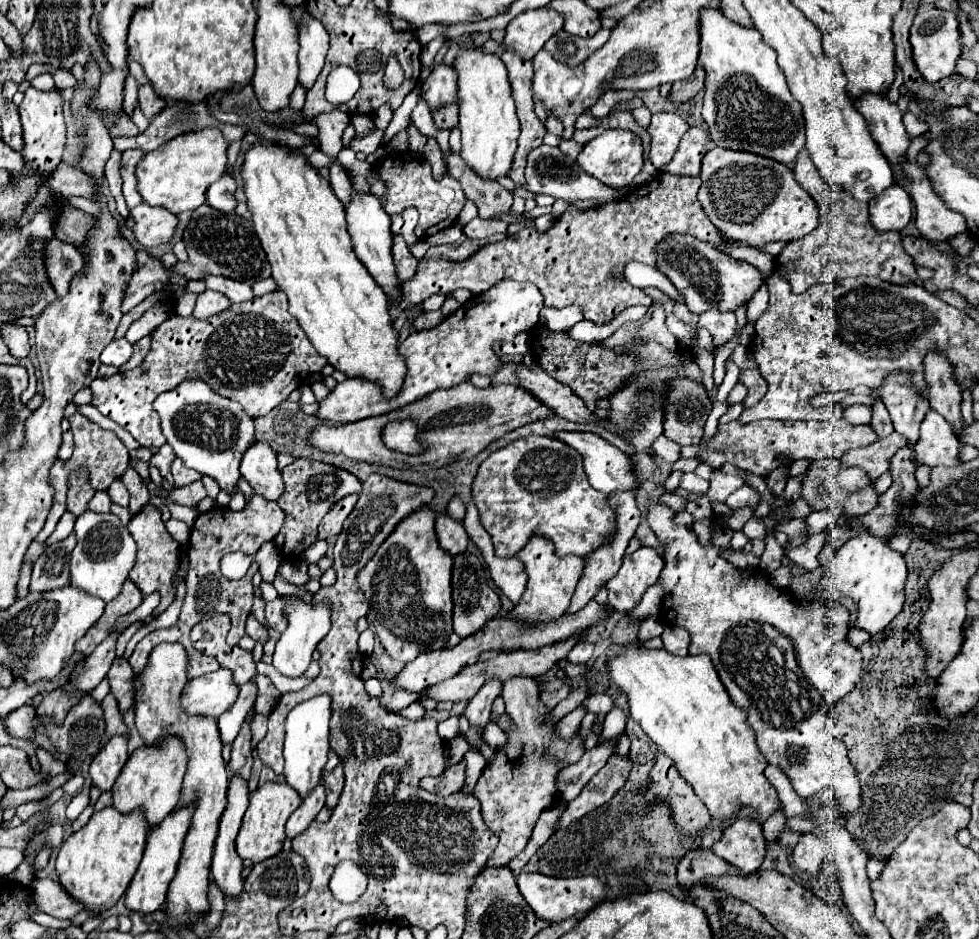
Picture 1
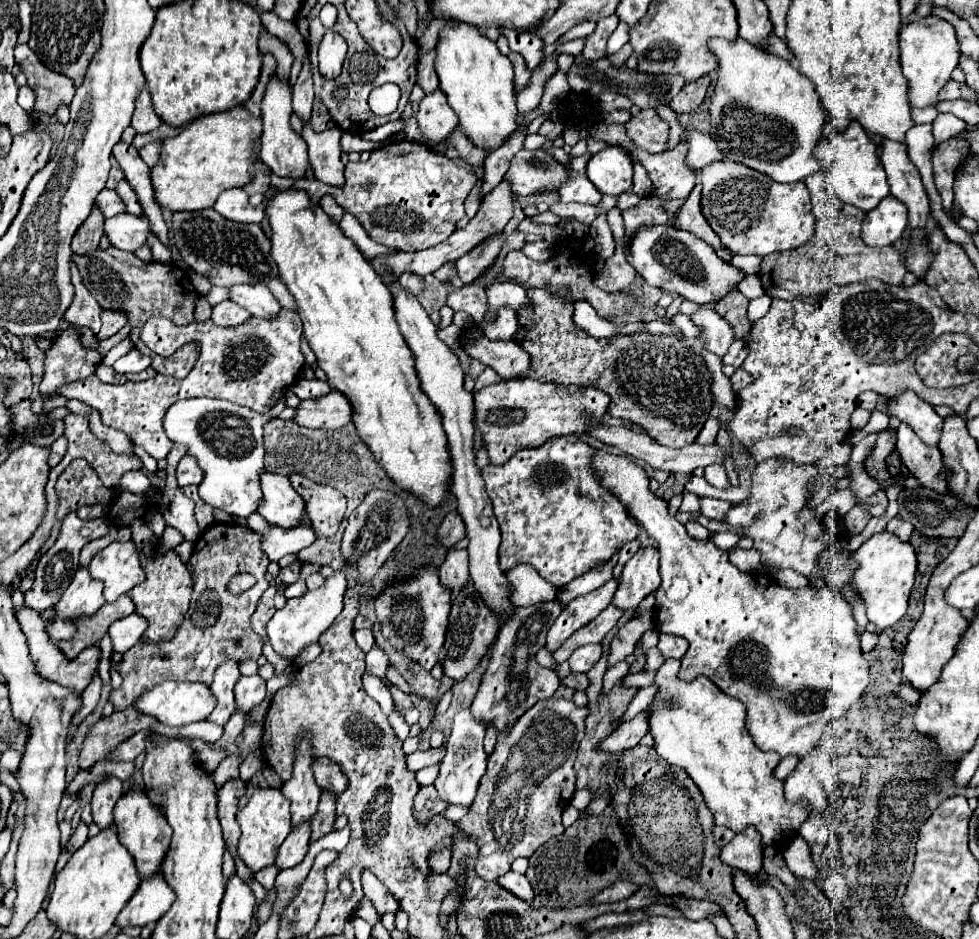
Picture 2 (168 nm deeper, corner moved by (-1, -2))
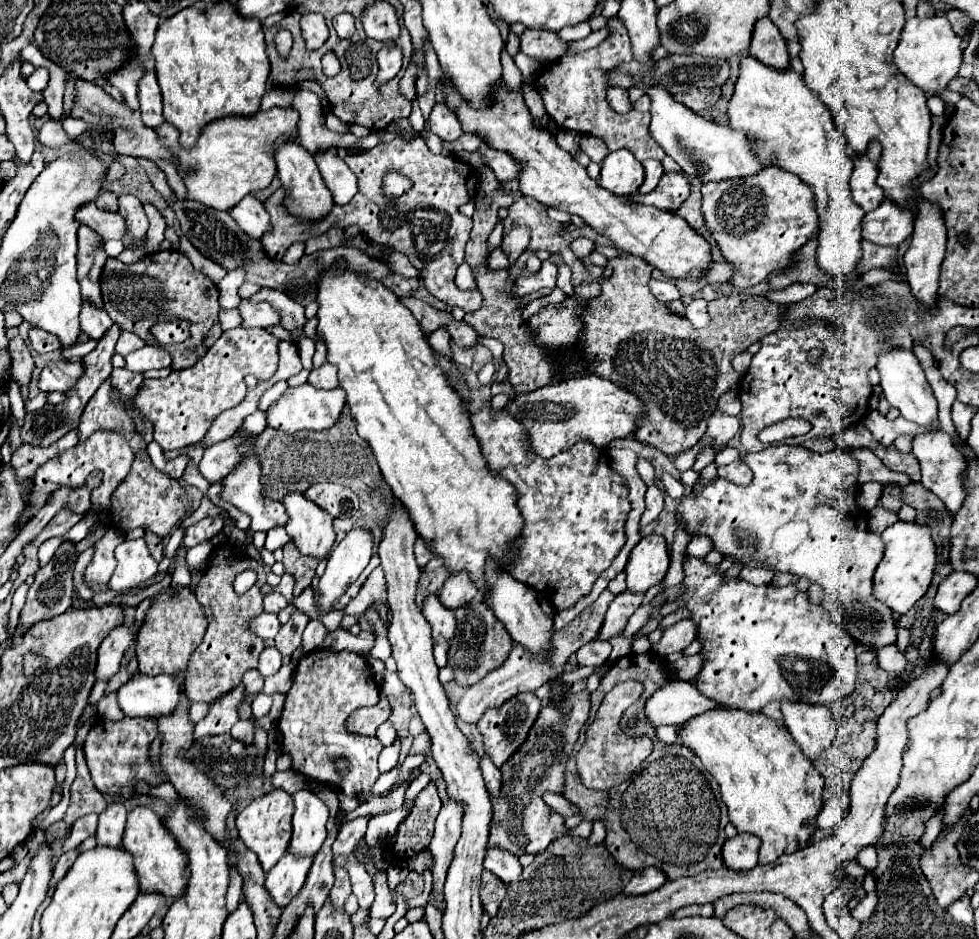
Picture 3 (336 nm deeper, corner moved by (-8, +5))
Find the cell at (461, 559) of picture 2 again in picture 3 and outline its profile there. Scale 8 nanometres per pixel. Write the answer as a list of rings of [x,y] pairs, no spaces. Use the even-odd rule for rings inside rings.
[[[459,571],[447,577],[447,581],[443,583],[441,591],[439,591],[439,599],[443,601],[443,605],[455,609],[459,605],[465,605],[467,601],[471,601],[477,595],[477,587],[471,579],[469,571]]]

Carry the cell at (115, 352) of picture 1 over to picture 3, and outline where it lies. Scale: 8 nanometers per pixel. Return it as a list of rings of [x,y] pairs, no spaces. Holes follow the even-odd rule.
[[[145,345],[137,351],[131,351],[125,357],[125,367],[131,369],[133,373],[145,373],[147,369],[161,369],[169,365],[171,365],[171,357],[159,345]]]

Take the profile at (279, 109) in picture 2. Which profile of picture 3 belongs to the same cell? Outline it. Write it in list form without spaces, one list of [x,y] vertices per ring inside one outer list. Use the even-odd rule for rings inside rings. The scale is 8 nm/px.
[[[277,137],[275,139],[275,161],[277,161],[277,175],[287,191],[285,205],[293,215],[299,219],[321,219],[331,211],[333,205],[333,195],[329,187],[325,185],[315,159],[311,153],[297,141],[297,139],[287,139],[287,137]]]

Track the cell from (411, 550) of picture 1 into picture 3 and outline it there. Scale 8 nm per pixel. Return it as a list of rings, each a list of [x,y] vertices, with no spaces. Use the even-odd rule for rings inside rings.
[[[435,593],[427,595],[421,607],[423,617],[429,621],[433,631],[433,649],[435,649],[435,663],[437,667],[447,665],[447,649],[449,639],[455,633],[455,615],[449,607],[445,607]]]

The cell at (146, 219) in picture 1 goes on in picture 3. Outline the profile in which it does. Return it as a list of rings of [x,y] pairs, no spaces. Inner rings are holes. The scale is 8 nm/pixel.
[[[95,203],[83,205],[75,217],[81,223],[89,225],[91,229],[95,229],[103,239],[125,239],[127,237],[125,219],[119,213],[97,209]]]

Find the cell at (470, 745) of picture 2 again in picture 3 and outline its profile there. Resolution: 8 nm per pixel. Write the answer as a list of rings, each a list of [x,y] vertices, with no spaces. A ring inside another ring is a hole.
[[[447,797],[439,817],[435,821],[435,833],[431,839],[431,853],[435,857],[433,867],[433,891],[437,893],[437,905],[443,909],[443,879],[451,863],[451,851],[461,835],[461,821],[465,815],[465,805],[455,797]]]

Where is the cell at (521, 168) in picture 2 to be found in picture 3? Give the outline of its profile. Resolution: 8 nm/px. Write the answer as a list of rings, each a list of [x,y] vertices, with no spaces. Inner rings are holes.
[[[505,83],[497,89],[497,95],[495,95],[495,105],[491,105],[491,109],[471,109],[461,97],[459,93],[455,91],[453,85],[447,87],[447,97],[445,97],[447,105],[457,113],[463,129],[467,133],[477,133],[485,139],[485,143],[493,149],[489,149],[485,143],[479,147],[479,151],[483,153],[485,157],[485,163],[495,171],[497,179],[501,183],[505,181],[513,181],[517,179],[517,175],[523,171],[523,163],[521,161],[527,161],[527,169],[519,175],[519,189],[523,195],[529,195],[533,199],[537,199],[539,203],[547,205],[547,207],[555,207],[555,209],[561,209],[561,211],[567,211],[567,213],[573,213],[573,215],[579,215],[589,227],[593,227],[597,233],[609,237],[615,247],[619,251],[625,251],[625,253],[631,253],[631,255],[637,255],[641,257],[643,261],[647,261],[651,267],[659,269],[663,275],[671,277],[671,279],[689,279],[689,281],[699,281],[707,275],[707,269],[709,265],[713,265],[713,255],[711,255],[711,245],[685,221],[681,219],[679,215],[671,213],[671,211],[661,211],[657,207],[649,207],[649,205],[641,205],[641,203],[635,203],[631,201],[629,197],[619,197],[619,195],[613,195],[611,191],[599,187],[585,171],[585,167],[581,167],[567,151],[563,151],[557,143],[555,143],[555,137],[545,131],[545,129],[537,129],[533,125],[533,117],[523,101],[523,95],[521,93],[515,93],[511,89],[505,87]]]

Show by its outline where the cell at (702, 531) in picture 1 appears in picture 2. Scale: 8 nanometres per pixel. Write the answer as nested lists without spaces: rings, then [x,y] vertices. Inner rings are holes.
[[[688,490],[682,492],[682,506],[680,506],[680,512],[700,512],[700,498]]]

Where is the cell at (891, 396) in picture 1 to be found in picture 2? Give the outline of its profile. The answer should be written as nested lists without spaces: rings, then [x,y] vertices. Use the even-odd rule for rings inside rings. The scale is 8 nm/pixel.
[[[900,424],[898,432],[898,442],[896,442],[896,450],[902,458],[902,462],[906,464],[906,468],[910,470],[910,474],[914,478],[918,478],[920,486],[934,490],[938,494],[946,492],[946,484],[940,478],[942,472],[942,454],[938,448],[926,446],[914,432],[912,428],[908,428],[908,424]]]

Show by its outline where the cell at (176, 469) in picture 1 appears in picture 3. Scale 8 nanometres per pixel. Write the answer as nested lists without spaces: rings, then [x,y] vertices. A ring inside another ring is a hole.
[[[231,437],[231,439],[225,439],[221,443],[215,443],[211,447],[205,449],[205,455],[199,463],[199,471],[201,475],[211,481],[211,483],[217,483],[219,479],[223,479],[227,473],[231,473],[231,469],[239,463],[239,457],[241,453],[237,451],[237,445],[241,443],[243,439],[237,439],[237,437]]]

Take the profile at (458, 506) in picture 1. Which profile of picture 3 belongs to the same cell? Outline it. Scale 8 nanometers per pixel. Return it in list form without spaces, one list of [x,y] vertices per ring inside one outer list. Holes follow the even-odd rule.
[[[417,537],[417,541],[415,541],[415,557],[417,557],[417,561],[419,561],[421,567],[425,567],[429,563],[429,559],[433,557],[429,543],[423,541],[423,537]]]

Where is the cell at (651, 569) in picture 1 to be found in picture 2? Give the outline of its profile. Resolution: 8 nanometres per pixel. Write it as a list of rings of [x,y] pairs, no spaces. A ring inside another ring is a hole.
[[[654,546],[640,548],[622,570],[622,580],[614,594],[614,606],[620,610],[638,608],[638,604],[660,586],[658,552]]]

